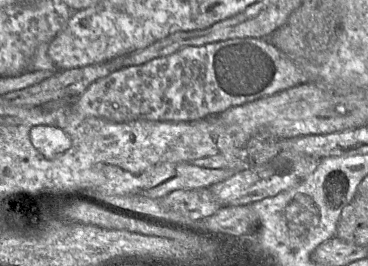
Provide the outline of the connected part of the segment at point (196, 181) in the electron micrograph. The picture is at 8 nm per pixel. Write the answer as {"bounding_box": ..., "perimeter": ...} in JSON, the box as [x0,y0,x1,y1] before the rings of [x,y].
{"bounding_box":[133,162,237,199],"perimeter":[[[187,162],[178,163],[175,169],[175,175],[172,178],[151,189],[133,195],[144,195],[151,199],[160,199],[176,190],[209,188],[237,173],[228,168],[210,169]]]}

